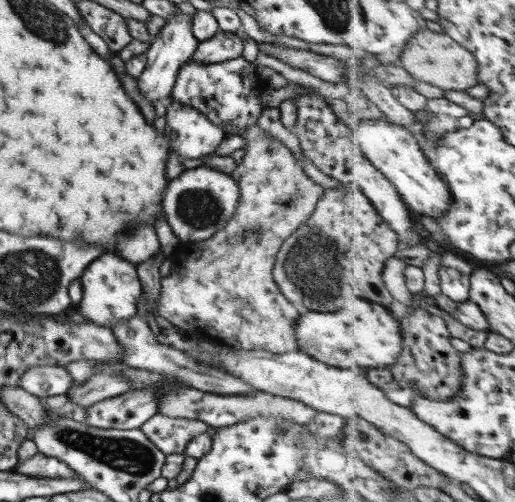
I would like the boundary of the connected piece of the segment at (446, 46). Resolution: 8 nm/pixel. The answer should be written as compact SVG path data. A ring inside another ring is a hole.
M427 28L420 30L407 44L400 65L416 79L439 87L445 92L448 90L464 92L481 84L481 66L477 57L469 48L465 48L445 32L438 34Z

